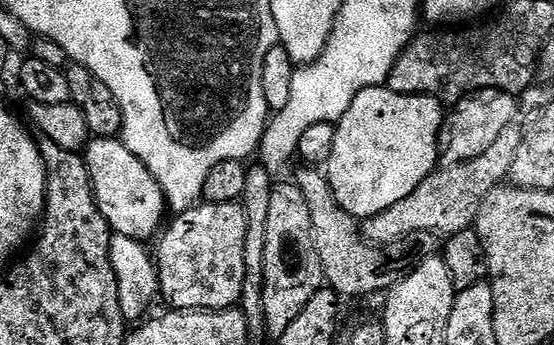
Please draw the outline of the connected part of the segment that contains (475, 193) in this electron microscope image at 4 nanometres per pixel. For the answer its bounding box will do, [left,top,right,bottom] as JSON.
[361,122,524,246]

